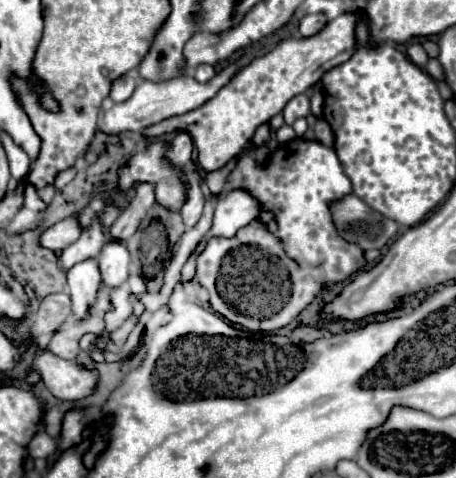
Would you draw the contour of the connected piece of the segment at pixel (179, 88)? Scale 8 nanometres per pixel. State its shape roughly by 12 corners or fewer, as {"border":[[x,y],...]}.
{"border":[[249,61],[199,83],[143,81],[131,99],[111,105],[99,131],[143,131],[201,107]]}

